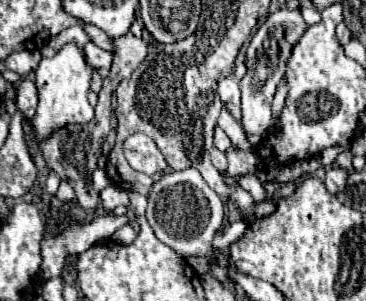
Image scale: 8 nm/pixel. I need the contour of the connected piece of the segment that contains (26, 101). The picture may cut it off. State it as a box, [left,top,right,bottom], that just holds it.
[17,79,37,121]

